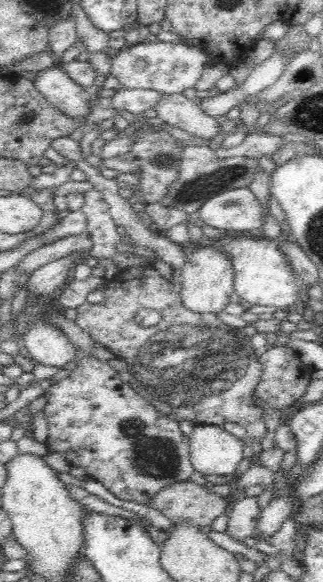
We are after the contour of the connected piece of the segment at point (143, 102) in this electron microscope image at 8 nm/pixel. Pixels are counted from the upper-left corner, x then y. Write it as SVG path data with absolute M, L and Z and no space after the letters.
M120 90L112 97L112 106L117 112L125 110L140 117L146 110L153 110L164 96L156 90Z

